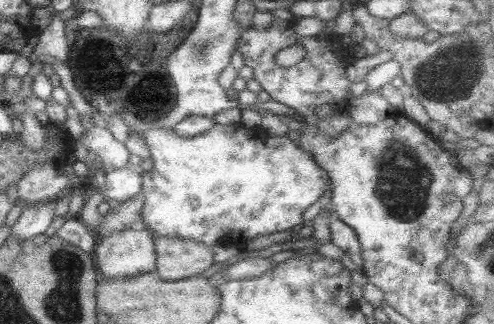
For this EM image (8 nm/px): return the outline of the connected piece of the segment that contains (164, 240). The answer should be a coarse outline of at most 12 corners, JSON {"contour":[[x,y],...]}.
{"contour":[[153,235],[162,281],[201,275],[212,252],[197,241]]}

